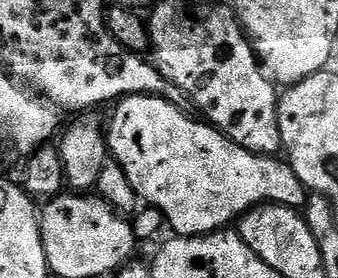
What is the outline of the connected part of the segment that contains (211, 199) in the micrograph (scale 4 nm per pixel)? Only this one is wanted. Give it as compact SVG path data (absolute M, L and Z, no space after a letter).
M141 95L139 97L122 97L115 102L112 113L112 118L107 118L106 121L106 138L108 143L108 151L111 160L119 165L120 170L126 175L126 179L130 179L130 187L134 187L137 198L145 206L156 209L163 215L165 222L172 225L172 233L181 237L203 237L205 233L215 233L217 231L224 231L229 228L228 224L239 222L240 218L250 209L256 208L261 203L271 203L274 205L291 205L293 207L299 206L305 200L306 188L303 183L296 177L295 171L292 170L288 163L277 159L272 155L261 155L258 153L251 153L242 147L238 147L238 143L234 143L219 129L209 125L207 120L199 119L195 121L192 117L187 117L183 112L185 111L181 106L175 105L173 101L167 101L164 97L159 95Z

